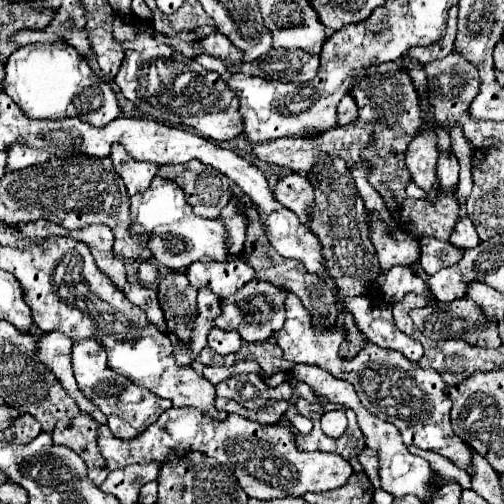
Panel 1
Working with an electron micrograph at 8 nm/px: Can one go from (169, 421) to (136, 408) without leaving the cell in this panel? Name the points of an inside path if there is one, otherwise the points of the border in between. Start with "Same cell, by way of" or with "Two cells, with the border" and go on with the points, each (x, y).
Two cells, with the border (106, 425), (108, 425), (110, 432), (116, 438), (125, 441), (133, 440), (136, 436), (144, 433), (148, 426), (154, 424), (162, 412), (173, 407)

